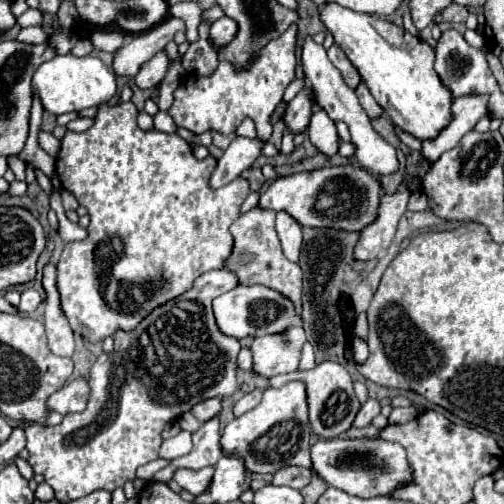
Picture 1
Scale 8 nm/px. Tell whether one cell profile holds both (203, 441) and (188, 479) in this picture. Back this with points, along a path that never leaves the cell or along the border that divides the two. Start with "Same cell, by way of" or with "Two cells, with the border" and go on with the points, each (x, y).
Two cells, with the border (173, 479), (176, 470), (182, 468), (189, 468), (190, 470), (201, 470), (202, 468), (215, 467)

